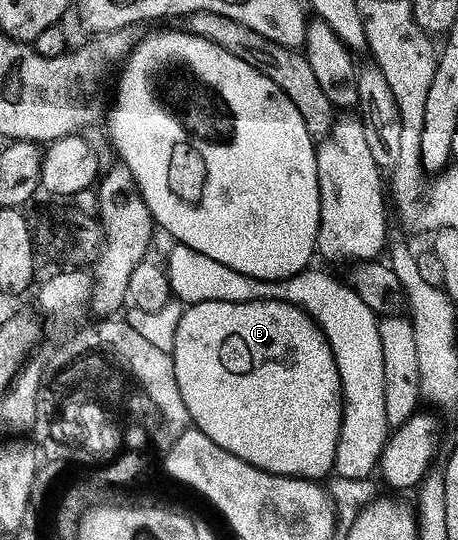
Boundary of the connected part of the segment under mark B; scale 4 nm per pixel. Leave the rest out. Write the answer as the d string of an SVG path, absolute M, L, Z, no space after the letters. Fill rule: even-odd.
M209 300L190 303L183 311L180 323L177 324L176 338L173 340L170 356L173 360L173 372L177 376L177 388L181 392L181 400L185 400L190 425L199 429L205 436L209 436L214 444L232 453L233 456L245 460L249 465L257 467L258 470L264 470L270 474L283 474L287 478L323 480L323 477L326 479L334 471L337 440L343 419L341 376L337 372L335 357L322 328L301 307L294 306L292 302L277 300L253 300L252 302Z

